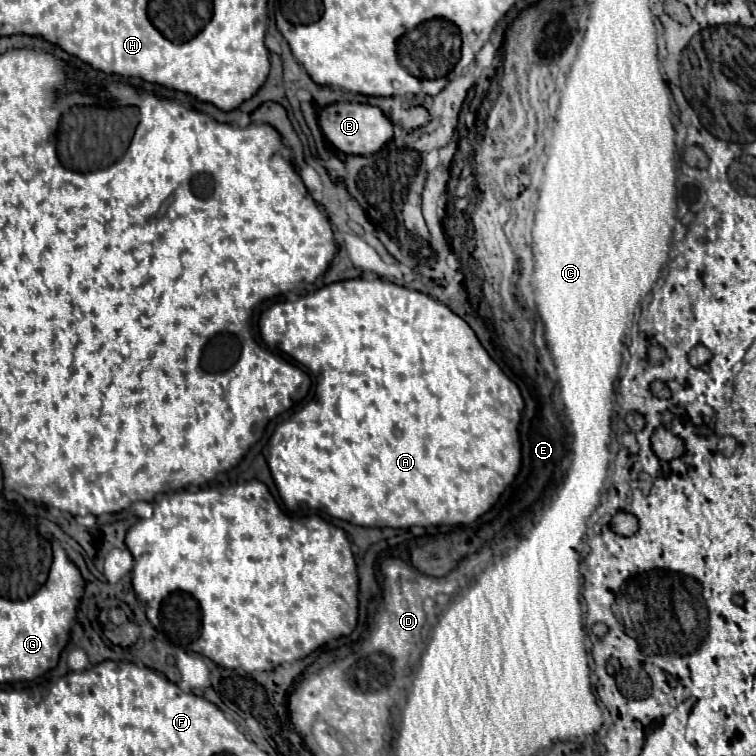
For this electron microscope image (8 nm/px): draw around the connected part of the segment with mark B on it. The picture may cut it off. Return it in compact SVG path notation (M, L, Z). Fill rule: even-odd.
M337 101L333 105L327 105L319 113L319 125L321 125L327 141L337 151L353 153L353 155L373 155L393 137L391 119L379 107L373 107L369 103Z

